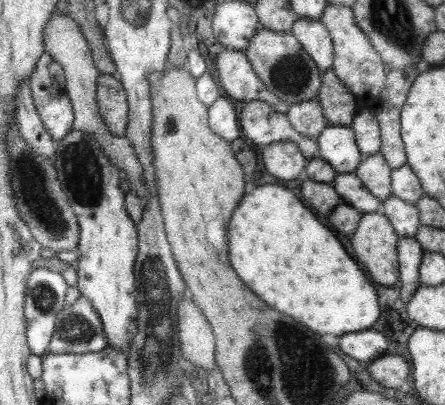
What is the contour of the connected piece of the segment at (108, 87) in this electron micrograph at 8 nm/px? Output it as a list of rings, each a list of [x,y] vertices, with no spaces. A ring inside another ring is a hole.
[[[100,74],[96,99],[109,132],[117,137],[123,137],[127,129],[128,99],[117,75]]]

